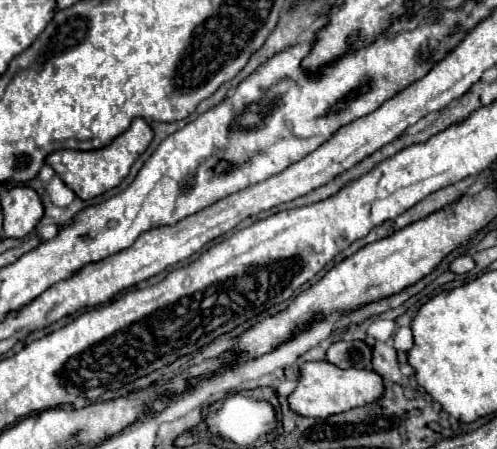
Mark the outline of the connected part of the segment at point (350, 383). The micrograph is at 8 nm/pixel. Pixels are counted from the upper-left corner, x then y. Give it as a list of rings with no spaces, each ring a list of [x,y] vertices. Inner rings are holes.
[[[306,362],[302,364],[302,376],[298,380],[296,390],[290,394],[288,402],[290,408],[302,416],[314,416],[314,418],[326,418],[332,414],[340,414],[358,406],[372,404],[380,400],[386,392],[384,380],[374,370],[364,368],[336,368],[334,364],[322,362]]]

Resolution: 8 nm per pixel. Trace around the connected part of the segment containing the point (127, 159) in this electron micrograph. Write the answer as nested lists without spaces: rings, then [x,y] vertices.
[[[136,118],[126,132],[122,132],[116,140],[112,140],[104,148],[88,150],[88,152],[80,152],[80,150],[58,150],[58,152],[52,152],[46,158],[46,162],[66,182],[66,186],[70,186],[74,190],[76,196],[80,196],[82,200],[90,200],[90,198],[96,198],[96,196],[112,190],[114,186],[118,186],[128,176],[130,166],[148,148],[148,144],[152,142],[152,136],[154,136],[154,132],[146,124],[146,120],[144,118]]]

